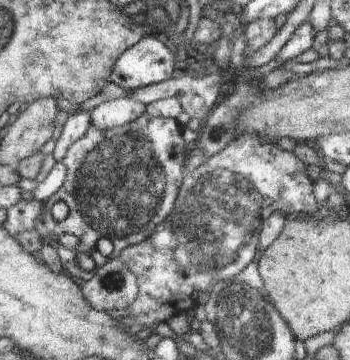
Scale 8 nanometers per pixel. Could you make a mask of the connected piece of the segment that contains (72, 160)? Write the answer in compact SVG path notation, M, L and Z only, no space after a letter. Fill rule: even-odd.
M145 111L138 119L114 129L100 131L90 127L84 133L84 137L80 137L68 148L62 161L67 170L64 185L48 201L48 203L54 201L66 203L69 208L68 215L58 222L52 217L50 210L43 209L36 220L38 233L43 237L44 243L55 247L65 273L78 282L88 281L93 275L78 267L76 263L78 253L86 252L93 257L97 270L111 256L118 258L122 249L142 243L153 234L155 227L168 217L174 209L180 185L187 172L185 167L190 150L187 149L182 134L182 126L177 120L154 117ZM64 234L75 235L80 239L80 243L72 249L66 249L57 241L57 237Z

